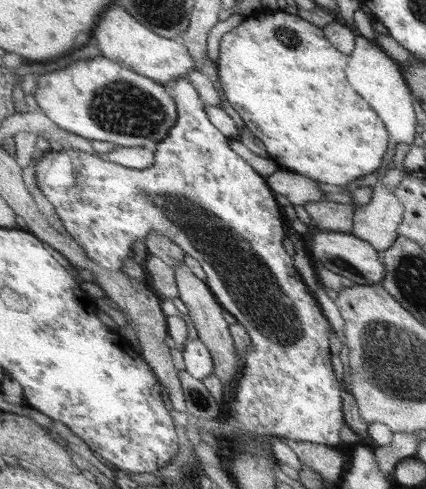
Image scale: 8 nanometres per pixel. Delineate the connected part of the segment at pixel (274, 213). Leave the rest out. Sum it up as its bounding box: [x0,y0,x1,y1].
[36,74,347,447]

